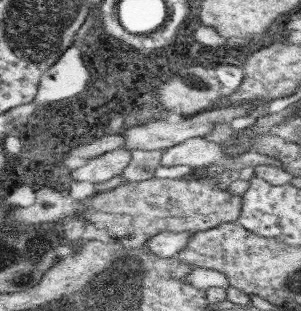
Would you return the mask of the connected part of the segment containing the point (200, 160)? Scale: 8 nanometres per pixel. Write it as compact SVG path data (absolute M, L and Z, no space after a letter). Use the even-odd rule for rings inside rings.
M204 137L192 138L166 149L162 158L162 166L189 165L202 168L217 164L227 170L247 168L247 166L270 165L282 168L275 158L249 150L237 156L237 159L227 156L221 145Z

